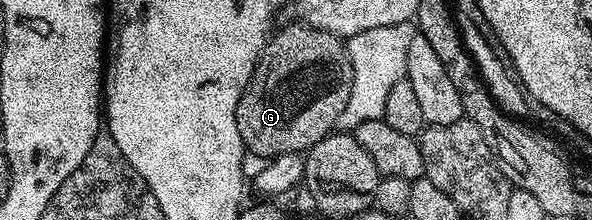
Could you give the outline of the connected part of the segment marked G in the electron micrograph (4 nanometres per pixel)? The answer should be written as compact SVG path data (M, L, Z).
M296 25L278 29L266 41L255 72L239 100L237 123L241 139L245 141L246 151L250 155L258 154L261 160L308 152L319 140L334 133L343 108L347 108L347 96L351 96L351 60L346 43L326 30Z

